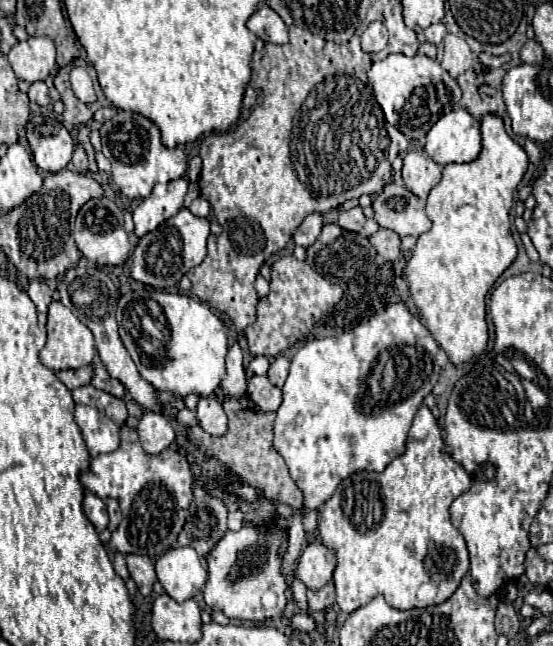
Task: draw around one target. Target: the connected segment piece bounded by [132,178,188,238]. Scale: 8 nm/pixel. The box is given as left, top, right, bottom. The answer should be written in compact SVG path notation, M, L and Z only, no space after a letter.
M184 178L154 186L152 194L144 198L132 212L136 226L134 234L142 238L146 232L156 230L164 220L174 216L182 208L186 190L188 190L188 180Z

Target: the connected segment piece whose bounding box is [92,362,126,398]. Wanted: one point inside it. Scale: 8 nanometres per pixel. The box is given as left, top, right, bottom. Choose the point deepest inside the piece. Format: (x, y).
(102, 380)

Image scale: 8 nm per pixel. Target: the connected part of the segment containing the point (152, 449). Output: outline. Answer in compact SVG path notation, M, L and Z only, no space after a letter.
M146 410L144 416L140 418L140 424L138 424L136 430L138 430L138 436L140 436L142 448L148 454L160 454L176 438L176 432L172 428L170 418L162 412Z

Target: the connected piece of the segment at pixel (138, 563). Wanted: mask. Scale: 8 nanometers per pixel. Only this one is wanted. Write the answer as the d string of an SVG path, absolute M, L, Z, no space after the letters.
M128 554L126 556L126 566L128 572L132 576L132 580L138 586L138 592L142 596L148 596L152 592L152 586L156 582L156 572L154 572L154 564L150 558L146 556L138 556L138 554Z

